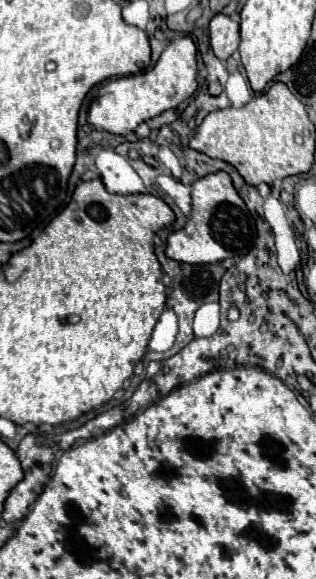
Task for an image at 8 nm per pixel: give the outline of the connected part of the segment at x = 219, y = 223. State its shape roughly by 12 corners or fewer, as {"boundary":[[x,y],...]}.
{"boundary":[[227,172],[193,182],[187,224],[165,254],[185,264],[239,260],[255,218]]}

